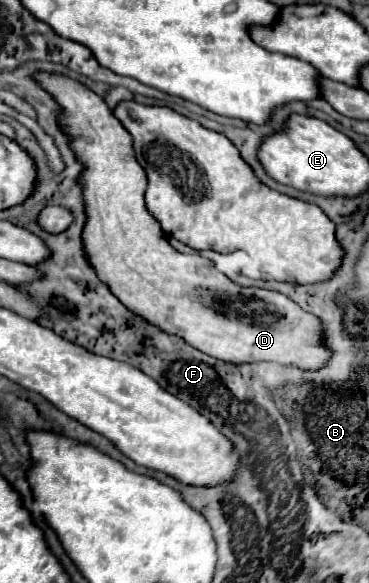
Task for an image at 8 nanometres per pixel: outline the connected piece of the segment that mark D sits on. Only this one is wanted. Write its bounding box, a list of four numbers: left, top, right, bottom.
[36,73,332,371]

